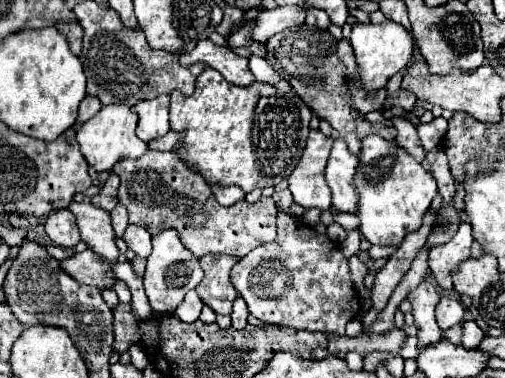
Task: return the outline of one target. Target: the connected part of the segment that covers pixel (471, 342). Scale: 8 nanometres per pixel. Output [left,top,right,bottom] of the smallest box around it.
[462,320,484,348]

